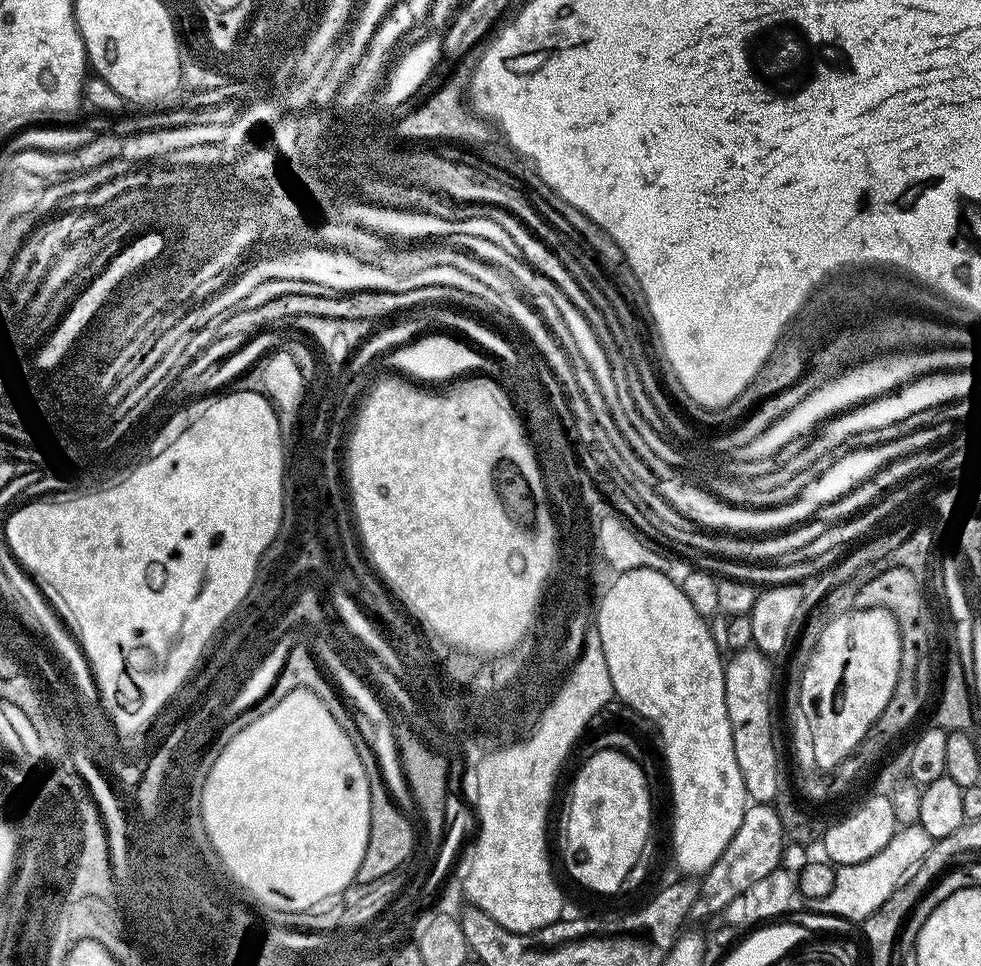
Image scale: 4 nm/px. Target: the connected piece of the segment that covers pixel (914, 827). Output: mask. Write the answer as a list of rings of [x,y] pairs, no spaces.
[[[920,823],[897,827],[890,842],[886,842],[886,846],[882,846],[882,850],[874,854],[874,858],[866,858],[866,862],[857,864],[842,864],[836,868],[834,890],[830,890],[827,900],[823,901],[823,911],[849,922],[862,922],[870,914],[874,914],[878,906],[882,906],[882,902],[890,898],[890,894],[894,894],[896,887],[912,869],[920,865],[922,858],[926,858],[932,841],[932,836],[922,830]]]

